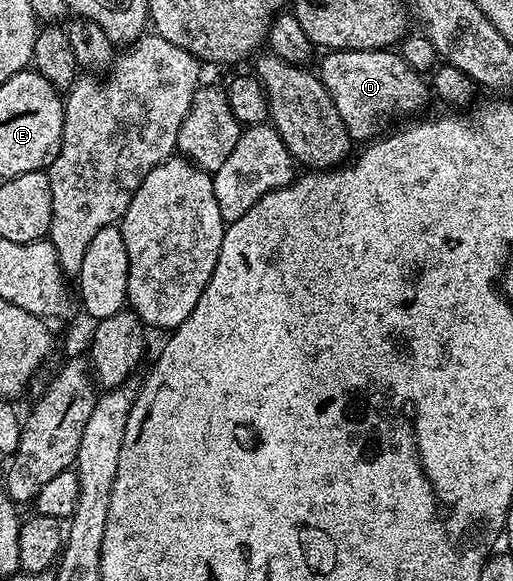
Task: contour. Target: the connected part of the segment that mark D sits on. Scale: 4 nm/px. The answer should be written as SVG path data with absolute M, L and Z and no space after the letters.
M343 48L340 50L326 51L322 56L325 57L323 57L321 60L321 68L319 67L319 75L321 77L321 81L323 82L323 86L327 90L327 94L331 94L331 102L335 102L335 110L339 110L339 118L343 118L343 126L347 126L350 137L352 137L354 141L372 141L374 137L378 135L379 129L377 129L377 127L380 126L381 119L383 119L384 116L405 116L401 118L412 117L414 114L417 114L412 114L412 112L419 111L420 108L428 102L429 96L431 100L431 88L430 85L427 83L426 77L422 75L422 73L416 72L413 67L410 66L410 64L408 64L408 62L406 62L406 60L404 60L396 51L386 50L383 48L376 48L375 50L347 50L346 48Z

